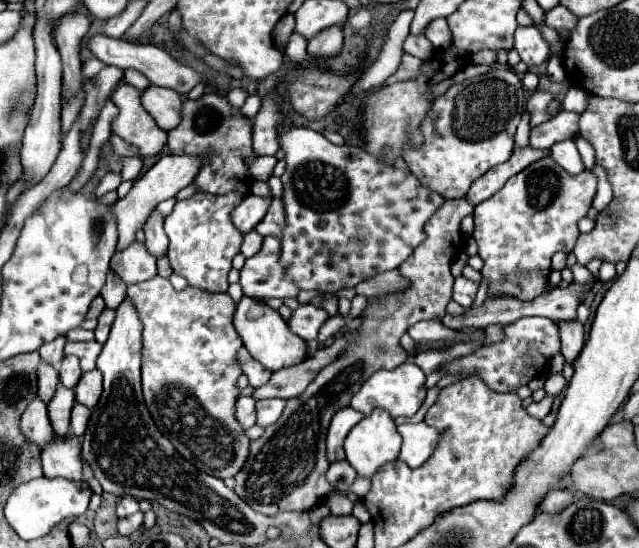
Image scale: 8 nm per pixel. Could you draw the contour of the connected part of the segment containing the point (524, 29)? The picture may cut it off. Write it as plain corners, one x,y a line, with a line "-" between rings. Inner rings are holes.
518,26
514,34
514,50
528,66
540,66
550,56
550,44
536,26

